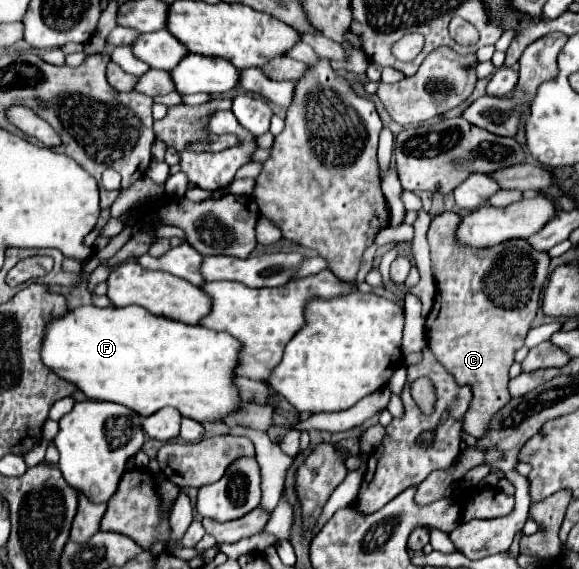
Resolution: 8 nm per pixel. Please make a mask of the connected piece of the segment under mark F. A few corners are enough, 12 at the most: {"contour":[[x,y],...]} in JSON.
{"contour":[[144,307],[48,325],[42,361],[140,417],[224,423],[242,343]]}

